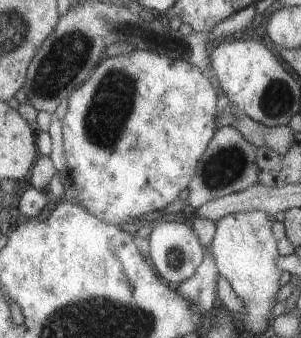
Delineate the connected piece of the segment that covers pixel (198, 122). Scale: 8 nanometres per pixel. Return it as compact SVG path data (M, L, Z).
M138 50L130 54L104 57L95 69L92 70L88 80L81 84L68 100L67 112L61 121L63 134L63 148L67 160L67 169L72 182L80 188L80 196L77 202L90 210L96 218L101 218L106 224L122 226L128 222L139 220L146 213L163 210L174 200L178 200L180 192L189 188L190 182L194 180L197 173L197 166L200 164L202 156L209 149L210 142L213 141L217 133L216 104L218 104L218 94L209 76L194 62L168 58L164 54L158 54L150 50Z

